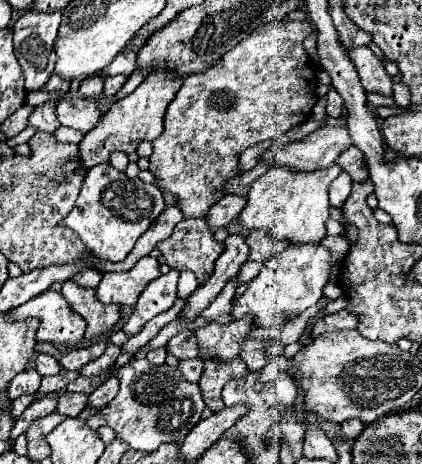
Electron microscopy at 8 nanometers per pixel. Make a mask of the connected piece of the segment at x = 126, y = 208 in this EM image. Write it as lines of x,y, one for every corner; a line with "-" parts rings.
104,162
88,170
76,206
62,224
74,230
86,244
86,248
98,258
108,262
120,262
130,254
136,240
148,230
150,222
162,214
164,206
166,204
162,192
156,184
146,184
140,178
130,180
110,162

